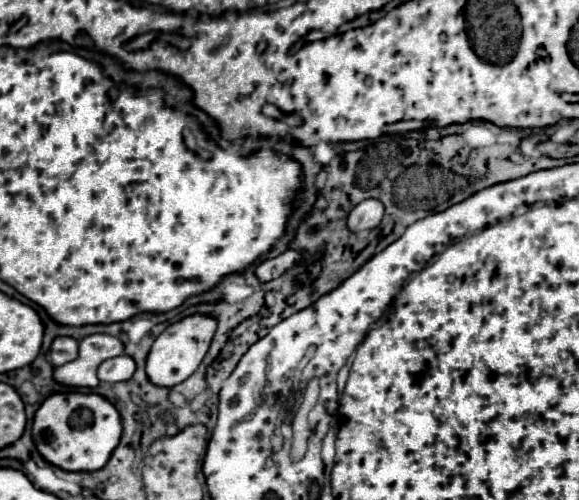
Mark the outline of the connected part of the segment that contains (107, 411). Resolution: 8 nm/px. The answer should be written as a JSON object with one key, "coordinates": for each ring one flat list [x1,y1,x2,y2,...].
{"coordinates":[[53,394,35,412,33,442,39,454,67,472,93,472,107,464,121,438,121,416,117,408,99,394]]}

